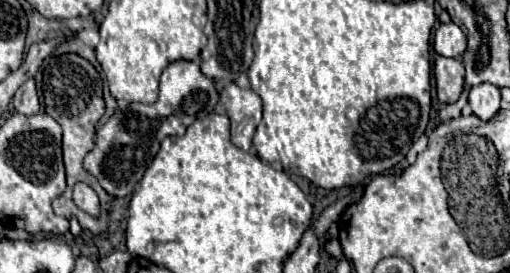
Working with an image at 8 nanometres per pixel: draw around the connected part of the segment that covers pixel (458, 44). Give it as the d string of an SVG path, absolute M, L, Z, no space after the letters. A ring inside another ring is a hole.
M454 22L440 24L440 28L434 34L434 50L440 56L450 56L450 58L462 56L464 50L466 50L464 32Z

